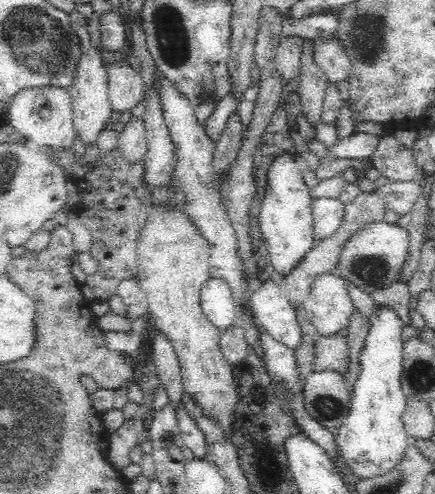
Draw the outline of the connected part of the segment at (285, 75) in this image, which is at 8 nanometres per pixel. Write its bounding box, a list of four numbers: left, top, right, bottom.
[274,36,302,83]

